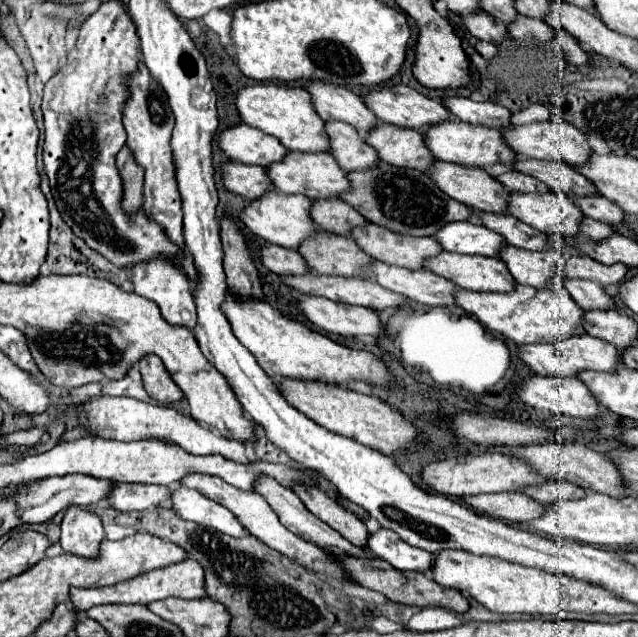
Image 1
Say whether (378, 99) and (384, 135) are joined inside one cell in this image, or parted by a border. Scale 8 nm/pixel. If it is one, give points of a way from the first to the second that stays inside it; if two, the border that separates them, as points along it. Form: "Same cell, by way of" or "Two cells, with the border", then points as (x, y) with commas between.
Two cells, with the border (381, 122), (393, 126), (400, 126), (402, 129), (424, 131)

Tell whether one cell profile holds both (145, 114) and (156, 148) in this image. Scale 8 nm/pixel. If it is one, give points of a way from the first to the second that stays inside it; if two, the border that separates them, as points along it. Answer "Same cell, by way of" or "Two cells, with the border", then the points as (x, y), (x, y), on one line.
Same cell, by way of (152, 144)

